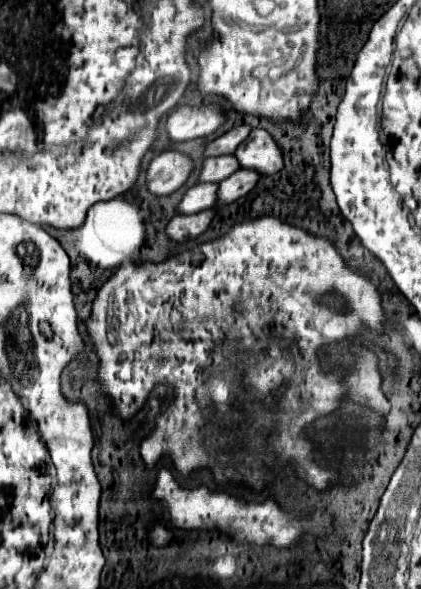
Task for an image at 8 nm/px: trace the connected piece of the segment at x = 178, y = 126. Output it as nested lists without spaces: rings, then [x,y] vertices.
[[[179,106],[169,118],[165,134],[169,142],[185,142],[201,136],[209,136],[223,124],[223,114],[217,106]]]

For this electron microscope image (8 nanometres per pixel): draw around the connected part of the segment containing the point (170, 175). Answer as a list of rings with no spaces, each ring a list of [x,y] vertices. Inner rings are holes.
[[[163,152],[151,160],[145,176],[145,186],[155,196],[167,196],[183,186],[191,172],[191,160],[179,152]]]

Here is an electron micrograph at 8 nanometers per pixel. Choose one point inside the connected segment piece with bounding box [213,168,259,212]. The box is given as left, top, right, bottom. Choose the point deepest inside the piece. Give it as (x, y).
(235, 186)

